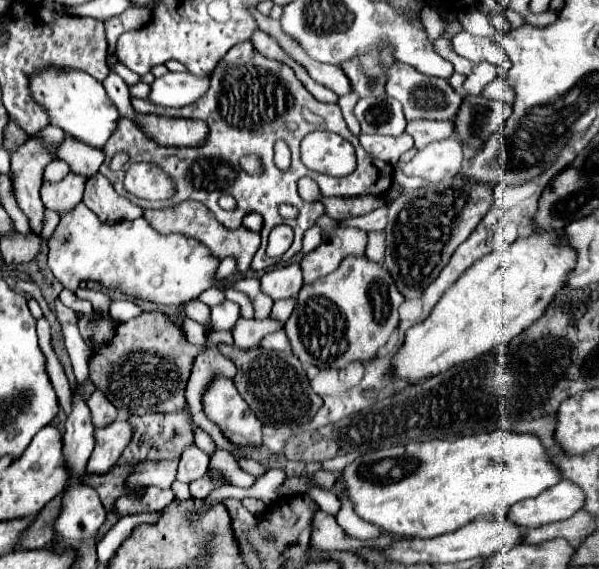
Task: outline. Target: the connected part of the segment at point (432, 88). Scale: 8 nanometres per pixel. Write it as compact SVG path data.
M395 63L389 69L389 81L387 81L387 95L397 99L403 105L405 119L415 121L415 119L453 119L463 103L463 97L453 91L453 87L445 79L437 77L427 77L413 69L411 65L405 63Z

